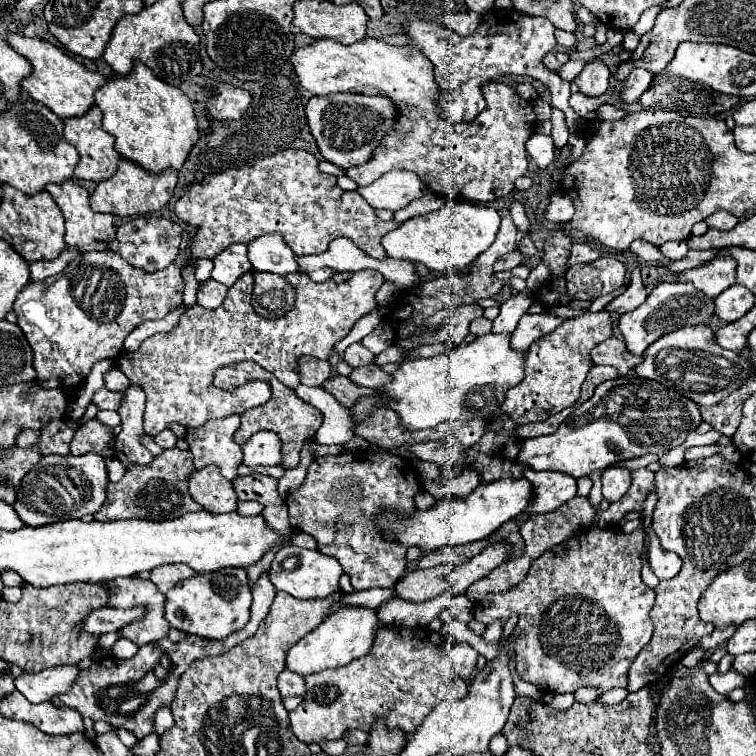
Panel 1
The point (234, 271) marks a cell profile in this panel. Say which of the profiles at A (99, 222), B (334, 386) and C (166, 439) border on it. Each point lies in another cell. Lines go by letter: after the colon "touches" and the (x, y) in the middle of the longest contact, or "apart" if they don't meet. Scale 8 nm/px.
A: apart
B: apart
C: apart

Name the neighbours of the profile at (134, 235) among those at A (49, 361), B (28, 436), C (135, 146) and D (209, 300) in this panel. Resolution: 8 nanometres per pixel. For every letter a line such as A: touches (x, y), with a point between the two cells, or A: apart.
A: touches (135, 265)
B: apart
C: apart
D: apart

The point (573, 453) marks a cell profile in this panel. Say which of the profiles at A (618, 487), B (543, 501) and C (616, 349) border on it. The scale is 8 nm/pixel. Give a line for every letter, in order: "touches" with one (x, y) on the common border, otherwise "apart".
A: touches (602, 482)
B: touches (552, 471)
C: touches (627, 375)

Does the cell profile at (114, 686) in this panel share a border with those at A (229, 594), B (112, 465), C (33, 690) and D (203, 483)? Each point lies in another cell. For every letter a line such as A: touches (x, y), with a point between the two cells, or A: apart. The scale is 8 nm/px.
A: touches (233, 631)
B: apart
C: touches (73, 683)
D: apart

